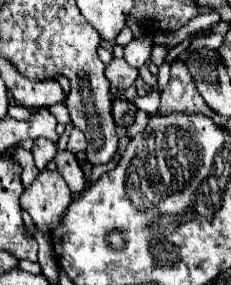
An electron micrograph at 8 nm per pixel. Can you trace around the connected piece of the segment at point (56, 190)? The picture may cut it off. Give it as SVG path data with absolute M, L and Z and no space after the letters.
M43 169L21 193L21 207L33 217L37 229L51 233L63 211L71 205L71 191L57 171Z

